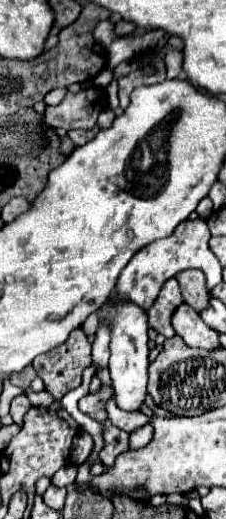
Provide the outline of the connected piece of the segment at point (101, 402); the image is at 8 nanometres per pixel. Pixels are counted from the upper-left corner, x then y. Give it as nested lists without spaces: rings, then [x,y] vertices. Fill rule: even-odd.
[[[101,386],[99,392],[95,394],[87,394],[79,400],[79,410],[85,412],[87,416],[91,416],[93,420],[99,420],[99,422],[105,422],[108,420],[107,416],[107,402],[109,398],[113,396],[113,390],[111,386]]]

